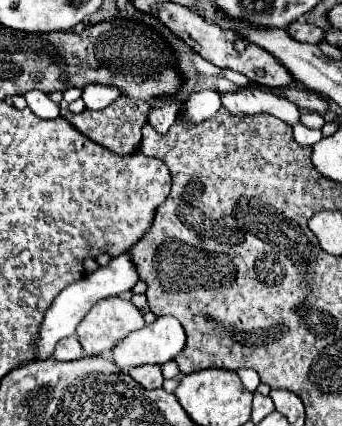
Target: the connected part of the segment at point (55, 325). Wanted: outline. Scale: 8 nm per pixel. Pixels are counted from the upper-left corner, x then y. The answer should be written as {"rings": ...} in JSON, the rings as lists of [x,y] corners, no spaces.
{"rings":[[[121,254],[117,258],[113,258],[105,268],[99,268],[91,274],[85,274],[77,284],[71,284],[67,286],[51,304],[49,312],[45,314],[45,320],[43,320],[43,328],[41,328],[41,334],[39,334],[39,340],[33,344],[35,346],[35,358],[37,360],[45,360],[45,358],[51,358],[53,354],[53,348],[55,344],[65,338],[65,336],[71,336],[75,334],[75,328],[77,324],[83,320],[83,316],[89,312],[89,308],[101,300],[101,298],[109,298],[109,296],[119,296],[121,292],[127,292],[135,286],[135,282],[139,280],[131,260],[127,254]]]}

